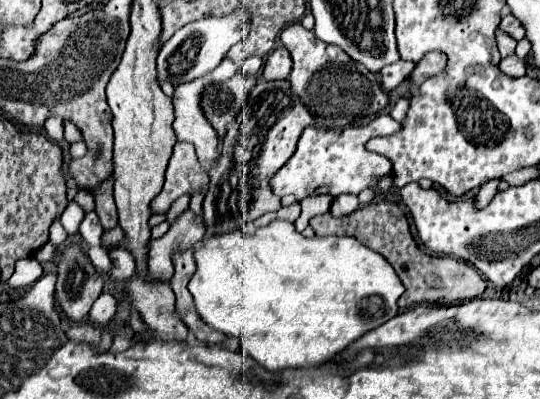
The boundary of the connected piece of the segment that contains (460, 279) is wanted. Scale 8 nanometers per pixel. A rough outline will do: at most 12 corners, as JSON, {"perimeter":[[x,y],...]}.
{"perimeter":[[367,204],[315,216],[315,236],[353,236],[405,286],[399,308],[463,302],[485,290],[477,268],[421,252],[403,210]]}

